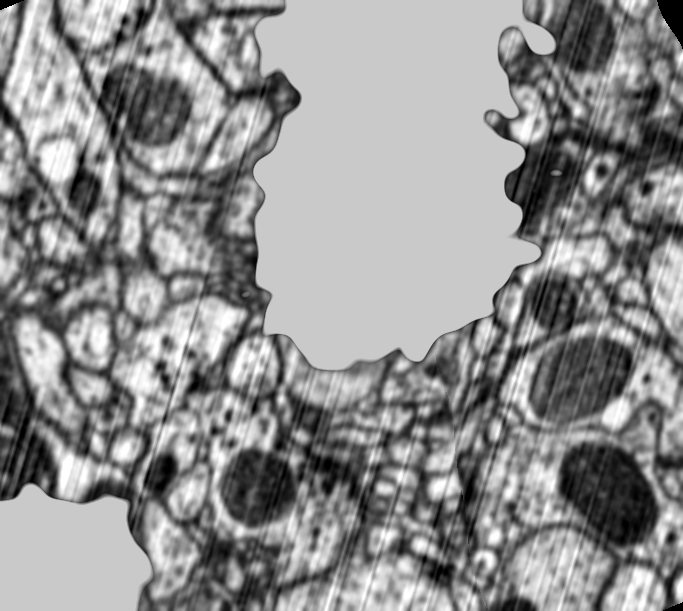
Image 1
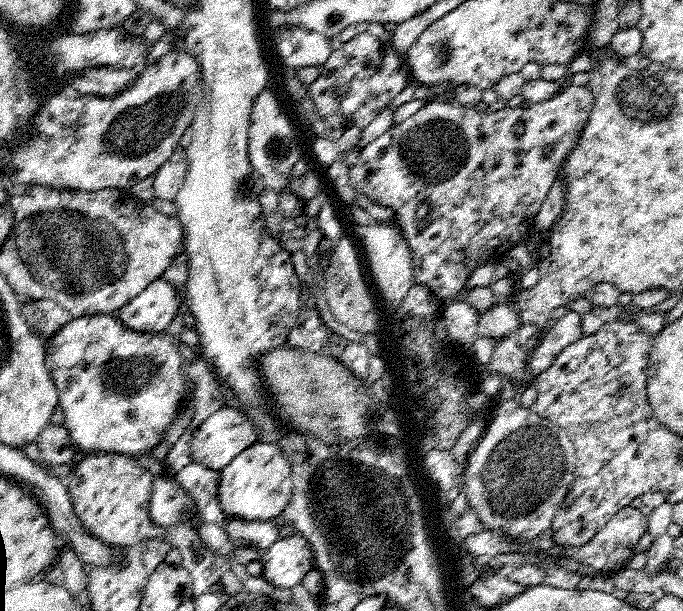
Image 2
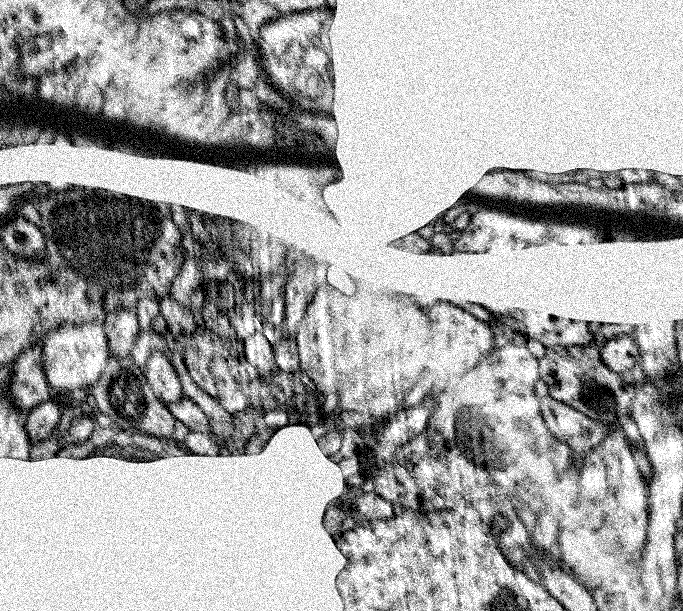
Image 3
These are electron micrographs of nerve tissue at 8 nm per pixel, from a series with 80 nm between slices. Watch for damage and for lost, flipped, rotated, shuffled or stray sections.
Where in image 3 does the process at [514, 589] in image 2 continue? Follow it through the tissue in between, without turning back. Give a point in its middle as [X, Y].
[40, 424]

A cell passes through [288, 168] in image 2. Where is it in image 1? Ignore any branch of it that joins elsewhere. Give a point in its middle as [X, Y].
[147, 299]

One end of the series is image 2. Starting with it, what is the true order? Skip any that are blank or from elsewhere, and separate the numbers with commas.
2, 3, 1

